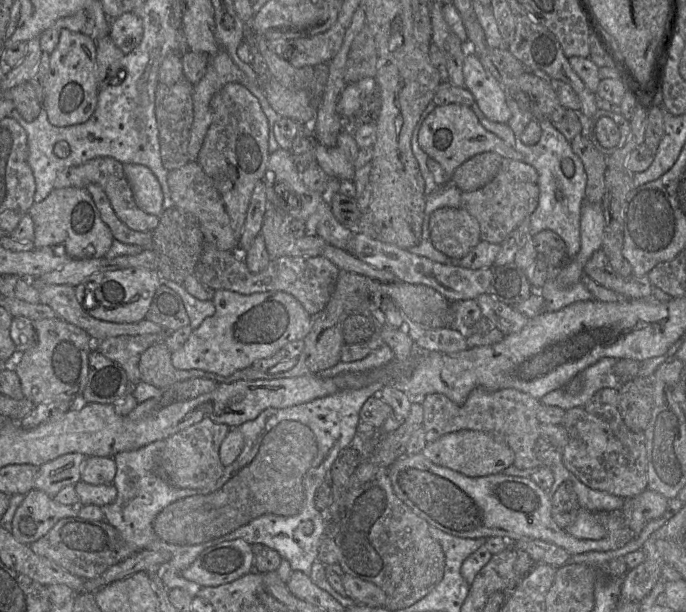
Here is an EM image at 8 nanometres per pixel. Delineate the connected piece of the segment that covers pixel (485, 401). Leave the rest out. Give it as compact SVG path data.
M476 388L463 405L440 393L429 394L419 401L423 410L422 428L428 443L461 430L482 431L495 436L512 449L515 455L513 466L516 468L527 470L541 466L535 455L535 445L541 436L537 414L543 404L539 399L513 388L494 391Z

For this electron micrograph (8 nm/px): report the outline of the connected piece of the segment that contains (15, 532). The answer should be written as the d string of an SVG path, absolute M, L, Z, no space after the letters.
M32 489L13 515L10 532L20 543L31 545L60 520L77 517L80 505L63 505L45 492Z

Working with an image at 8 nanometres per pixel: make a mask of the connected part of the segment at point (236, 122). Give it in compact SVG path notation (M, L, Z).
M228 83L211 101L212 120L198 155L198 163L212 177L231 226L239 239L256 184L263 180L270 157L271 130L259 99L245 86Z

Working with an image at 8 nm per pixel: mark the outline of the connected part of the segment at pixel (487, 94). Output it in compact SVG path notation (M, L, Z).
M468 53L464 61L464 84L473 94L477 105L483 114L491 121L508 123L512 117L511 110L507 104L507 93L500 82L483 66L480 59L473 53Z

